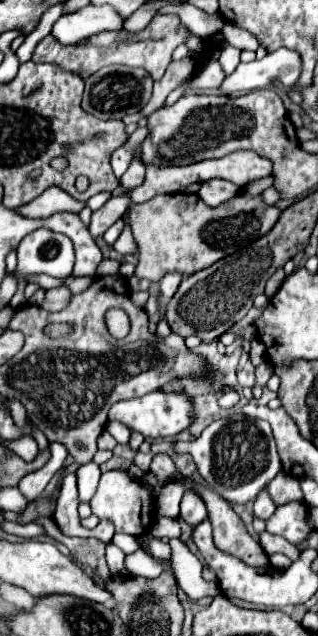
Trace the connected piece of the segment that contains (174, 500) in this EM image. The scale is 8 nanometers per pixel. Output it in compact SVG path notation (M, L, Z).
M167 483L157 497L157 511L165 517L179 517L179 503L183 497L183 487L179 483Z

